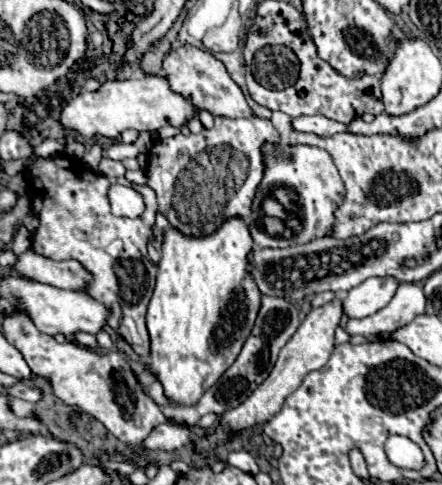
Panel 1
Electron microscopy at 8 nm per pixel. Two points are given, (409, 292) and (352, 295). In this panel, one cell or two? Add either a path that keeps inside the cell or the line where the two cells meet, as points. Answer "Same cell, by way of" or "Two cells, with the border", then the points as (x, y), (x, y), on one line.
Two cells, with the border (350, 318), (363, 319), (383, 309), (392, 300), (401, 283)

